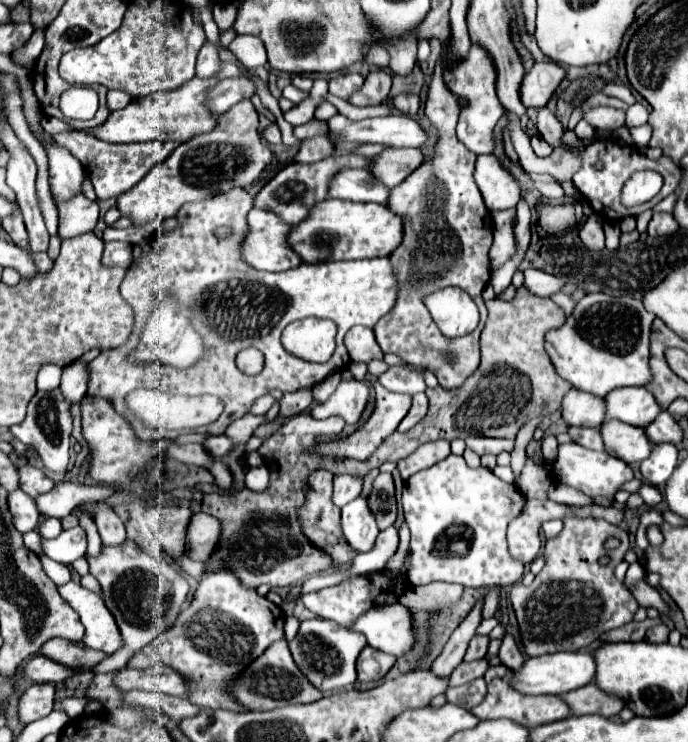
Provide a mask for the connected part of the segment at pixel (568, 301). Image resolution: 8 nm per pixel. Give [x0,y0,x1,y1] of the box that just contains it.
[550,292,576,314]

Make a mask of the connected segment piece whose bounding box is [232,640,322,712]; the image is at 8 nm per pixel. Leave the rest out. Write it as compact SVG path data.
M286 640L274 642L272 646L268 646L264 654L260 654L260 658L256 658L256 662L248 664L244 676L240 674L240 678L232 682L232 694L236 694L236 702L240 702L240 706L244 706L246 710L260 710L260 712L288 704L310 704L322 698L322 692L316 690L306 680L306 676L296 668Z

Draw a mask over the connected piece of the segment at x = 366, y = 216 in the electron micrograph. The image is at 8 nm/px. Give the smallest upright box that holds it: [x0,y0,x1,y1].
[288,198,402,264]

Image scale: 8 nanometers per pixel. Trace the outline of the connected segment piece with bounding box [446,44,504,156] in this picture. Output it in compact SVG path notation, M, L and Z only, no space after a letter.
M472 44L468 58L454 64L448 72L446 72L446 82L450 86L450 90L458 96L458 98L468 98L468 106L462 108L460 112L460 120L458 120L458 140L474 154L492 154L494 152L494 126L498 122L498 118L504 114L504 108L496 96L496 70L494 64L488 56L486 50L482 50L480 46Z

